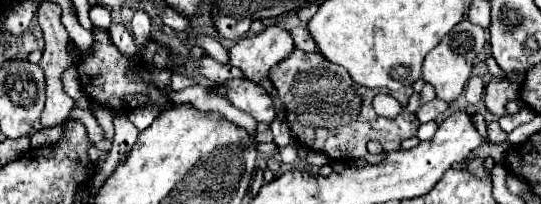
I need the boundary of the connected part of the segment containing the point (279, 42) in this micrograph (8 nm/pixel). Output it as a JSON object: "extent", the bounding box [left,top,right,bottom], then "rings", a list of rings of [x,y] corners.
{"extent":[229,25,295,83],"rings":[[[271,25],[259,35],[243,37],[229,51],[231,65],[239,67],[247,79],[259,83],[267,77],[269,69],[291,55],[295,49],[293,37],[287,29],[279,25]]]}

